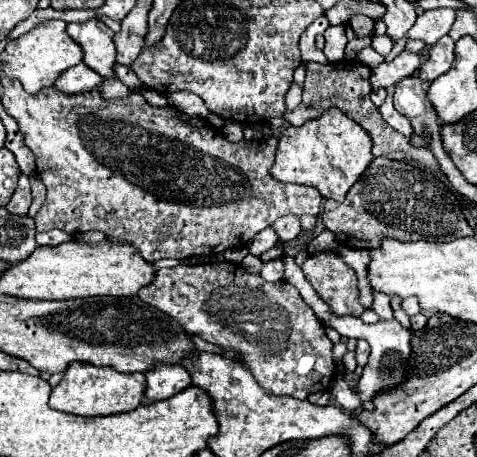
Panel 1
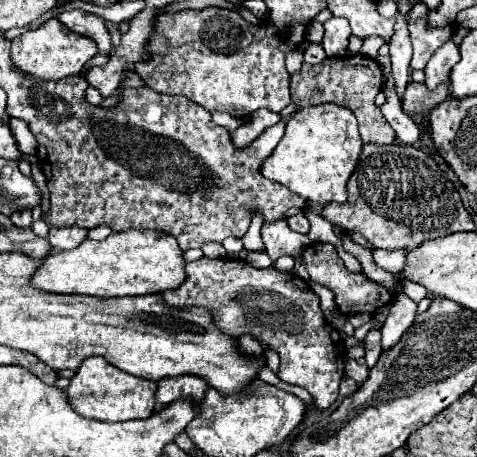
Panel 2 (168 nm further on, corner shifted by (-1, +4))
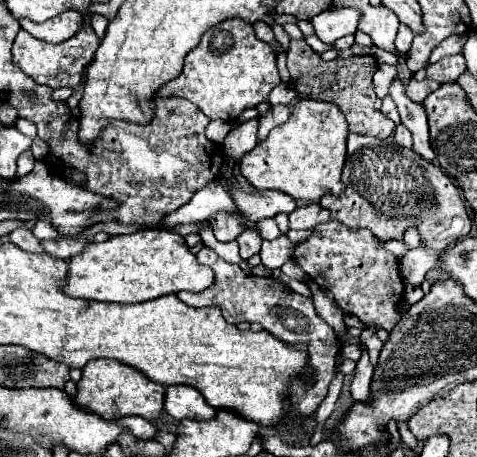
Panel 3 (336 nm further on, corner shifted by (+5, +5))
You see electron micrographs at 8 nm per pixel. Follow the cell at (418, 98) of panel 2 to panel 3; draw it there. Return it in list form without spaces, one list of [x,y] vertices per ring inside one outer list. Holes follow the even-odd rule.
[[[410,79],[408,87],[406,87],[406,95],[408,95],[414,103],[422,103],[432,91],[436,91],[436,87],[438,87],[436,81],[428,81],[428,79],[416,81],[416,79]]]

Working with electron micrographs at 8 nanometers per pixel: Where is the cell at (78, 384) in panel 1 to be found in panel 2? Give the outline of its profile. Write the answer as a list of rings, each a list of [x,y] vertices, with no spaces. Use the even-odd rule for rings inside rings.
[[[92,356],[82,362],[76,376],[70,380],[68,396],[72,408],[82,416],[106,422],[122,422],[134,418],[148,418],[156,406],[156,388],[158,388],[156,382],[126,374],[116,366],[108,364],[104,358]]]

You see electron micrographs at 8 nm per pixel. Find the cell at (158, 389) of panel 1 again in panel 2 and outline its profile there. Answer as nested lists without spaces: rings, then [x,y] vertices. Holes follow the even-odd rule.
[[[176,376],[176,378],[158,382],[156,400],[164,406],[172,404],[174,400],[184,400],[184,398],[192,398],[194,404],[200,404],[204,400],[206,388],[208,384],[204,384],[204,380],[200,380],[198,376]]]

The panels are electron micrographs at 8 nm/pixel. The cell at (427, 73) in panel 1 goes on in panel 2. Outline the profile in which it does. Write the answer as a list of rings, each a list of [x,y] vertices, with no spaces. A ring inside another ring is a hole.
[[[452,42],[444,44],[442,48],[438,48],[432,54],[428,66],[424,68],[424,74],[426,74],[426,82],[424,84],[428,88],[436,88],[442,82],[450,82],[450,70],[458,60],[460,60],[460,50]]]

